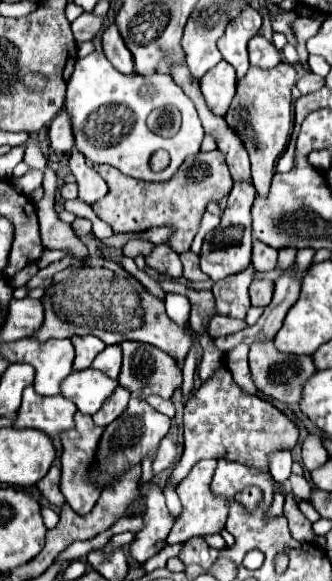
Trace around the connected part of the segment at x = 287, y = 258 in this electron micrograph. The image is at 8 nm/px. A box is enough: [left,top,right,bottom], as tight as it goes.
[278,249,296,269]

